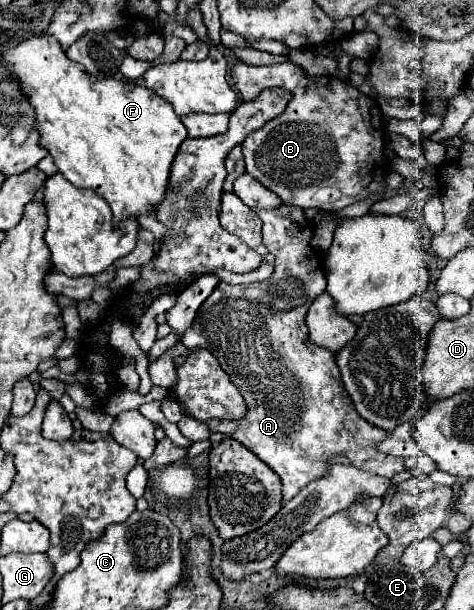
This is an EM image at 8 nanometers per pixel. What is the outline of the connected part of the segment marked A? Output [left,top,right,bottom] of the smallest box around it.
[180,206,404,500]

